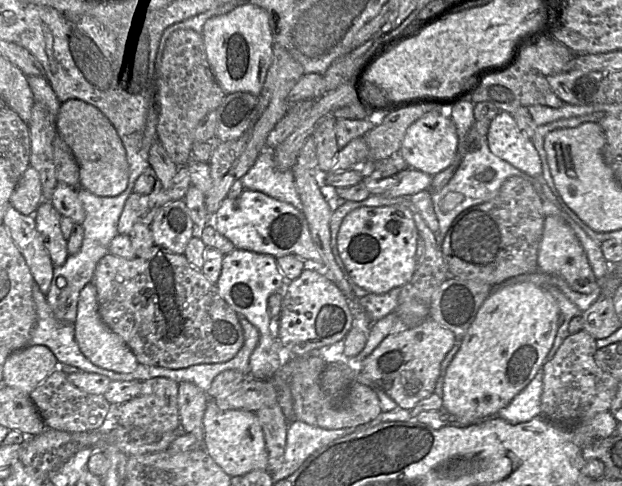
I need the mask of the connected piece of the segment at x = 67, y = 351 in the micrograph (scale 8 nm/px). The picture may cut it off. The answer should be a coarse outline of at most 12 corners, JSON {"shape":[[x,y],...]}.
{"shape":[[38,285],[33,286],[37,320],[29,345],[49,348],[58,362],[118,380],[93,364],[75,339],[74,322],[60,320]]}

